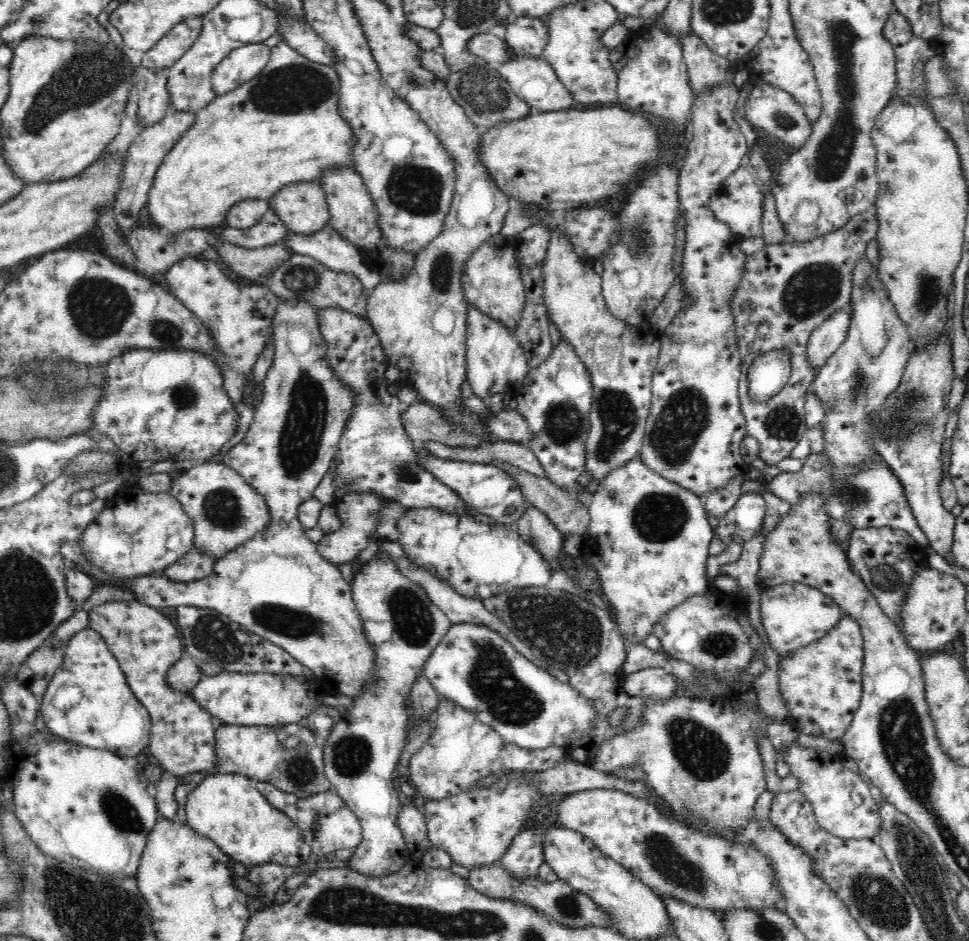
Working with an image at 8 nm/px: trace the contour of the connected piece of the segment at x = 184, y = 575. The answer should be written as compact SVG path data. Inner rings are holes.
M193 546L182 558L167 566L161 574L176 583L190 583L212 574L215 558L203 554Z

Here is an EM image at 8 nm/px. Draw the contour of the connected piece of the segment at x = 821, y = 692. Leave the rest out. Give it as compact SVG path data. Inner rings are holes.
M842 610L841 619L822 638L785 654L778 663L779 692L790 714L791 725L801 734L836 740L852 724L862 698L863 634L856 619Z

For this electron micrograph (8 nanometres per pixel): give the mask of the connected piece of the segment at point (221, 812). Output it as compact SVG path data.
M228 773L210 775L204 778L202 782L198 783L186 797L186 821L185 824L194 829L198 834L210 838L214 841L224 853L229 854L234 862L242 862L247 868L258 866L261 864L281 864L282 866L300 866L313 861L311 846L304 842L301 830L283 813L283 811L274 808L267 800L266 797L254 786L250 786L250 779L243 774Z

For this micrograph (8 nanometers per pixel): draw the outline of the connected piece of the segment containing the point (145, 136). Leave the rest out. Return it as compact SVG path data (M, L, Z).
M192 112L168 113L160 122L145 128L131 142L125 154L121 183L112 206L119 229L126 238L130 234L130 230L138 225L140 210L146 206L149 190L158 167L162 164L166 154L172 150L174 143L193 125L195 118L196 114Z

